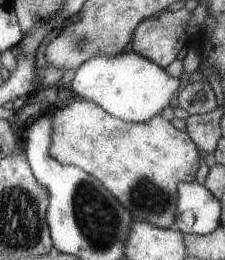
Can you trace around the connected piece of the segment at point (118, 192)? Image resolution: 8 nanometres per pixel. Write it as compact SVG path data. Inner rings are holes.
M76 99L68 107L54 111L54 137L50 141L50 155L62 165L74 165L84 169L88 175L96 177L130 213L136 221L146 221L158 229L170 229L176 221L176 205L178 205L178 185L194 183L194 173L198 169L198 157L192 137L188 133L180 133L160 115L152 117L148 123L126 123L122 119L112 117L96 103L86 99Z

